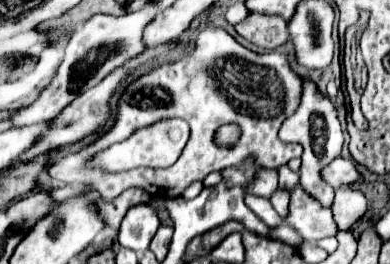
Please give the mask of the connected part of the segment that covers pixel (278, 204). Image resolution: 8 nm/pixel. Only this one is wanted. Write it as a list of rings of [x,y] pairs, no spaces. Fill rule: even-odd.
[[[277,189],[275,195],[269,197],[269,201],[273,203],[275,211],[277,211],[281,217],[285,217],[285,213],[287,213],[287,205],[289,205],[289,191],[287,191],[287,189]]]

